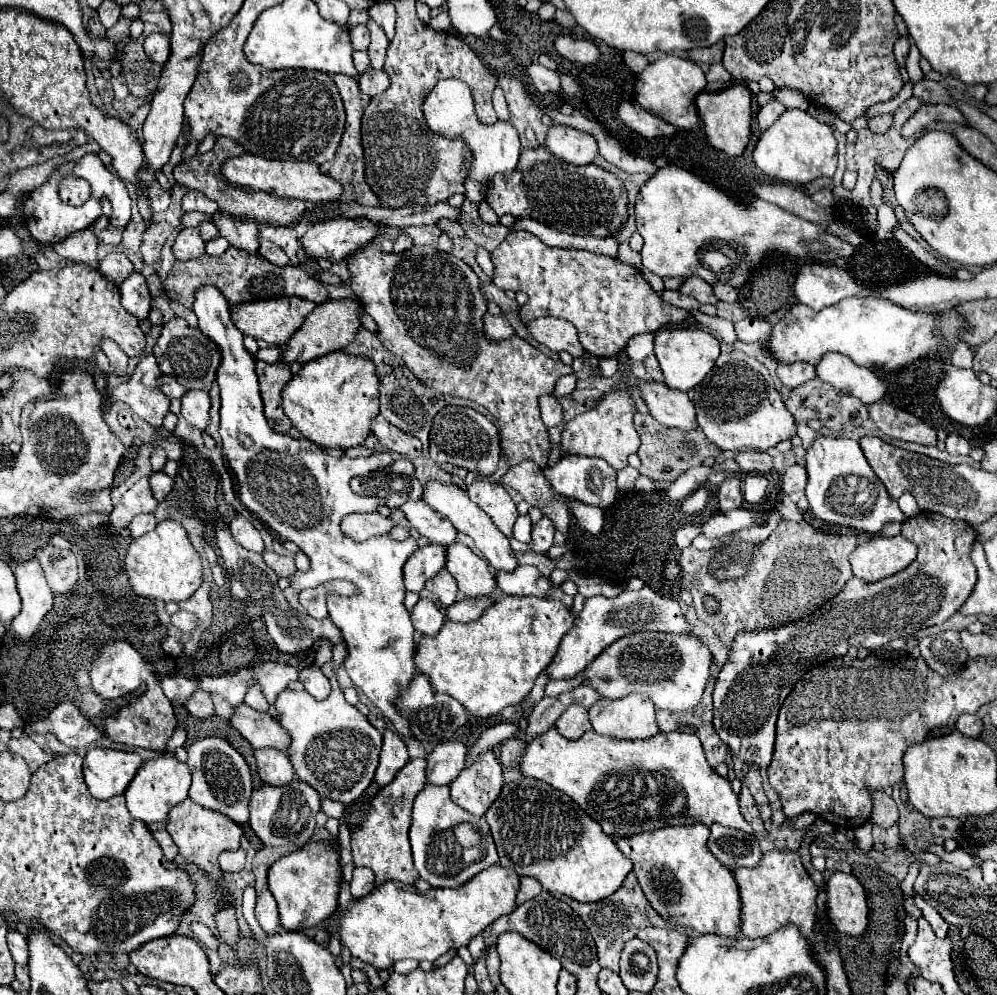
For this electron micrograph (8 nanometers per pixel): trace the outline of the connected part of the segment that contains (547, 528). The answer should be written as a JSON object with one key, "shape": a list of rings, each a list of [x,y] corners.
{"shape":[[[542,516],[534,526],[532,526],[532,544],[526,544],[526,550],[532,552],[548,552],[554,540],[554,524],[548,516]]]}

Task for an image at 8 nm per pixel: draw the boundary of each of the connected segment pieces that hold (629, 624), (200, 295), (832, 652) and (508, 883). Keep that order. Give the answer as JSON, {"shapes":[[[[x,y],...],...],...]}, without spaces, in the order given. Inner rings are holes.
{"shapes":[[[[644,586],[638,592],[622,592],[616,598],[602,598],[594,596],[588,598],[584,604],[584,610],[578,614],[576,630],[570,630],[552,660],[552,664],[546,668],[550,680],[572,680],[576,678],[606,646],[616,642],[618,638],[624,638],[634,632],[646,632],[646,630],[658,630],[658,632],[692,632],[688,626],[680,604],[672,598],[656,594],[652,588]]],[[[204,286],[196,292],[192,310],[198,316],[202,334],[220,350],[220,366],[216,370],[222,402],[220,438],[224,456],[238,480],[240,502],[280,538],[294,542],[310,558],[310,570],[302,574],[304,588],[314,588],[328,580],[348,580],[356,586],[358,592],[352,596],[328,598],[330,620],[340,628],[348,646],[344,668],[354,686],[394,722],[396,730],[402,736],[410,736],[408,720],[394,710],[392,702],[416,674],[414,626],[404,608],[406,588],[402,570],[406,560],[418,550],[418,544],[412,536],[396,542],[388,534],[370,538],[368,542],[354,542],[340,530],[340,520],[346,514],[372,512],[380,506],[380,498],[376,496],[354,494],[348,486],[350,478],[386,468],[392,464],[392,456],[380,452],[370,458],[334,458],[306,438],[276,434],[264,418],[254,358],[242,344],[244,334],[234,326],[224,296],[214,286]]],[[[920,512],[914,518],[902,522],[902,536],[910,542],[918,544],[918,558],[904,568],[902,572],[888,576],[878,582],[862,582],[852,578],[842,588],[842,594],[832,598],[822,610],[802,618],[800,622],[792,622],[782,626],[780,630],[760,630],[760,634],[738,634],[732,644],[730,656],[716,678],[714,688],[714,730],[722,742],[728,744],[730,752],[738,756],[746,764],[754,764],[758,768],[768,768],[774,752],[774,734],[776,734],[776,718],[784,698],[790,694],[794,684],[808,672],[810,668],[828,662],[832,658],[844,656],[848,646],[878,650],[894,638],[910,636],[922,628],[942,624],[952,614],[956,614],[976,584],[976,566],[972,562],[972,550],[978,540],[978,532],[960,522],[944,518],[936,512]]],[[[498,864],[460,888],[430,888],[424,894],[400,882],[386,882],[372,894],[356,900],[346,914],[340,912],[340,940],[352,956],[372,964],[376,970],[388,970],[404,958],[434,962],[450,950],[468,946],[496,918],[512,912],[518,884],[518,874]]]]}

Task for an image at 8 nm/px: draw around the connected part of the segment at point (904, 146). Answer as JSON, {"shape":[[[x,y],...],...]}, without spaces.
{"shape":[[[910,98],[908,102],[904,102],[896,114],[894,114],[894,122],[890,126],[888,132],[884,134],[876,134],[868,128],[862,128],[858,132],[858,140],[856,140],[856,162],[858,162],[858,182],[856,182],[856,188],[852,190],[852,202],[856,202],[858,206],[870,206],[870,182],[874,178],[874,166],[880,166],[888,172],[894,172],[898,168],[898,164],[902,162],[906,150],[912,146],[912,140],[906,140],[900,136],[900,130],[904,126],[904,122],[922,106],[922,102],[918,98]]]}

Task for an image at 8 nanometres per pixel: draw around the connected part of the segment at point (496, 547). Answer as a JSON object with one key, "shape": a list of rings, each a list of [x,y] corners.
{"shape":[[[432,480],[432,482],[426,482],[426,486],[424,486],[424,500],[436,510],[436,512],[440,512],[444,518],[448,518],[458,530],[462,530],[462,532],[466,532],[468,536],[472,536],[472,540],[474,540],[474,544],[478,546],[478,550],[484,554],[484,558],[488,560],[488,564],[490,564],[490,568],[498,574],[498,572],[510,572],[510,570],[516,570],[518,568],[518,560],[514,558],[514,552],[512,552],[512,548],[510,548],[510,542],[508,542],[508,538],[494,526],[494,522],[474,504],[474,502],[470,502],[470,498],[468,498],[468,494],[464,492],[464,490],[460,490],[458,486],[444,486],[444,484],[440,484],[440,482],[436,482],[436,480]]]}

